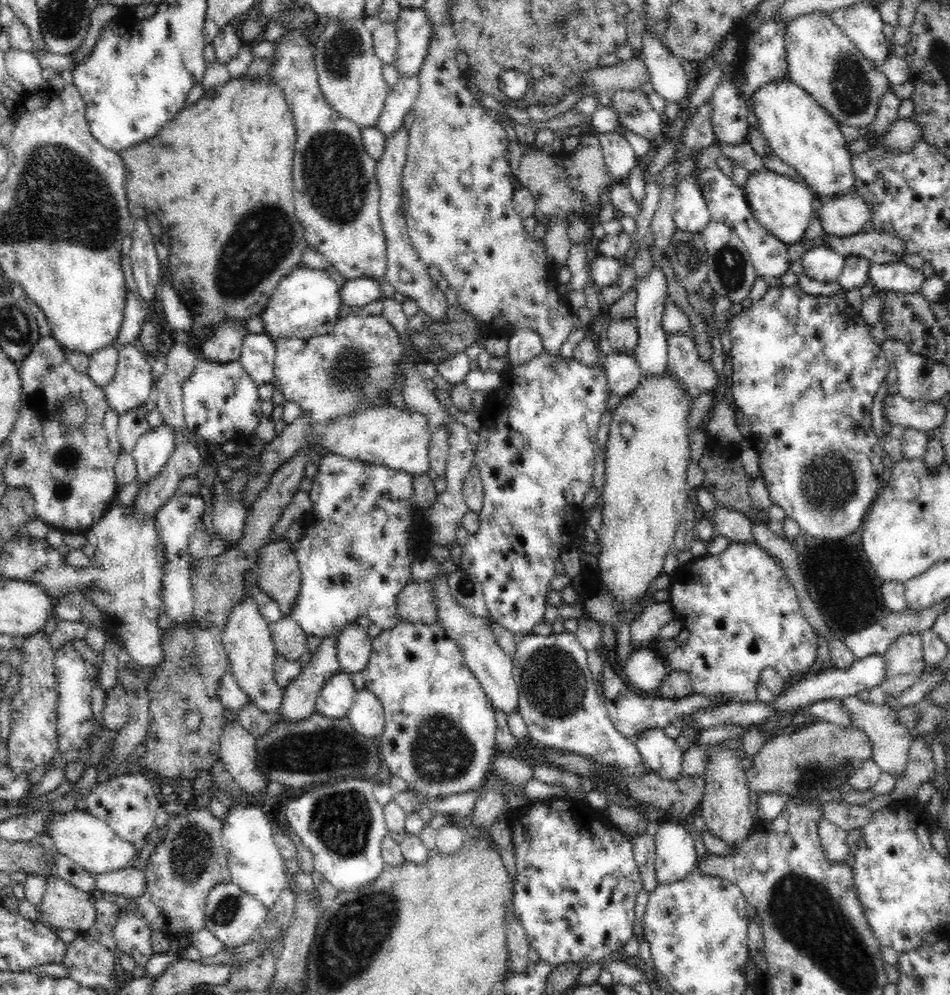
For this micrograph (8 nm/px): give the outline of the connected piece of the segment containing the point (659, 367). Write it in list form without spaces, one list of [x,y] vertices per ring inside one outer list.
[[[653,264],[651,271],[637,283],[637,299],[635,302],[635,316],[638,325],[638,344],[633,352],[640,363],[642,376],[652,375],[661,377],[667,367],[667,333],[662,328],[662,315],[668,301],[666,290],[666,276],[660,268]]]

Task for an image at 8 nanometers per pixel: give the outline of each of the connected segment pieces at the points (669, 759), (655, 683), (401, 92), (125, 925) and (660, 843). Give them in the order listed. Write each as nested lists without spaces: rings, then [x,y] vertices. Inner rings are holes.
[[[663,728],[646,729],[631,741],[650,771],[670,780],[682,776],[683,752],[676,746],[674,739],[664,733]]]
[[[643,646],[634,648],[631,654],[623,664],[624,677],[629,686],[642,694],[658,691],[669,673],[662,658],[656,655],[656,649]]]
[[[416,75],[399,77],[397,83],[389,89],[382,112],[375,124],[388,138],[402,123],[404,116],[413,107],[419,93],[419,80]]]
[[[133,907],[128,911],[121,911],[118,921],[113,929],[117,950],[122,955],[128,954],[134,959],[136,966],[146,966],[154,955],[151,946],[152,932],[146,919]]]
[[[680,819],[677,821],[676,824],[662,824],[660,828],[658,827],[657,833],[655,834],[655,845],[656,845],[656,860],[655,860],[655,871],[656,871],[656,883],[658,885],[664,885],[664,884],[671,884],[672,882],[679,882],[679,880],[682,880],[682,878],[685,878],[692,870],[695,868],[695,862],[697,861],[697,855],[696,855],[696,848],[694,847],[694,838],[692,838],[692,835],[684,828],[684,820],[683,820],[683,826],[680,826]]]

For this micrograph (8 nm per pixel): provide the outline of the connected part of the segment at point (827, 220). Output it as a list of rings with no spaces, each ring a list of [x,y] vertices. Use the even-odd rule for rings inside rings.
[[[856,187],[848,194],[821,199],[819,219],[824,232],[836,237],[858,234],[872,220],[872,208]]]

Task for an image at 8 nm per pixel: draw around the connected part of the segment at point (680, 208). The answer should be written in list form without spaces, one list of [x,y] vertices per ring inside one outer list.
[[[696,170],[689,172],[676,187],[674,214],[672,214],[676,228],[700,233],[711,220]]]

